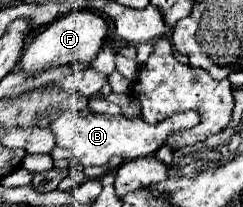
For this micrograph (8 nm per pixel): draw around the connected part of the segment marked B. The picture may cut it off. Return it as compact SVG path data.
M194 110L172 114L158 124L148 124L142 118L130 120L126 116L104 116L104 114L64 114L52 122L52 132L56 136L58 146L66 146L72 150L73 159L83 167L104 166L112 156L124 156L128 160L142 158L154 154L172 134L180 130L188 130L200 122L200 114Z

